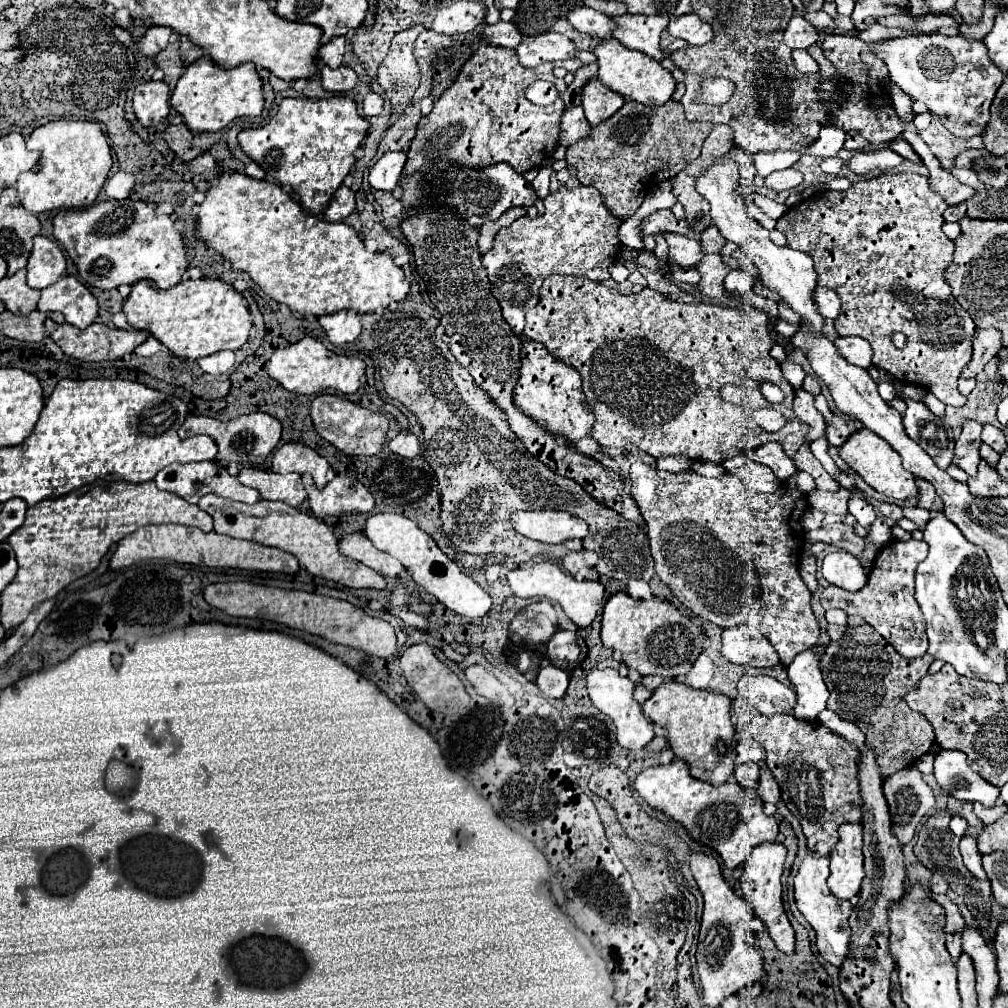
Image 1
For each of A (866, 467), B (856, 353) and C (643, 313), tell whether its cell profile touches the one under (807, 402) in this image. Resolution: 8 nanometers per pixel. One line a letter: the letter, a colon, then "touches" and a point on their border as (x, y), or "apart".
A: apart
B: apart
C: touches (798, 418)

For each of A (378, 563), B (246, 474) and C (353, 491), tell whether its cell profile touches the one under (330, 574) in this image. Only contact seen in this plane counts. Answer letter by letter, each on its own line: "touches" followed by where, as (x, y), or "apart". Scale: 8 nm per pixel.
A: touches (358, 561)
B: touches (280, 500)
C: touches (315, 516)

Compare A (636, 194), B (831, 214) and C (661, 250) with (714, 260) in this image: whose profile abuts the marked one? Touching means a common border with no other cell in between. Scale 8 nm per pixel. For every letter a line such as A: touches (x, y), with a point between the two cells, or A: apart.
A: apart
B: apart
C: apart

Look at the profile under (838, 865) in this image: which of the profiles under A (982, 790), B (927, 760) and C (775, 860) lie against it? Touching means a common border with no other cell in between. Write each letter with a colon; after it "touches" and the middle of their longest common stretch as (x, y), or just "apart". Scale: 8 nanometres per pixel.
A: apart
B: apart
C: apart

